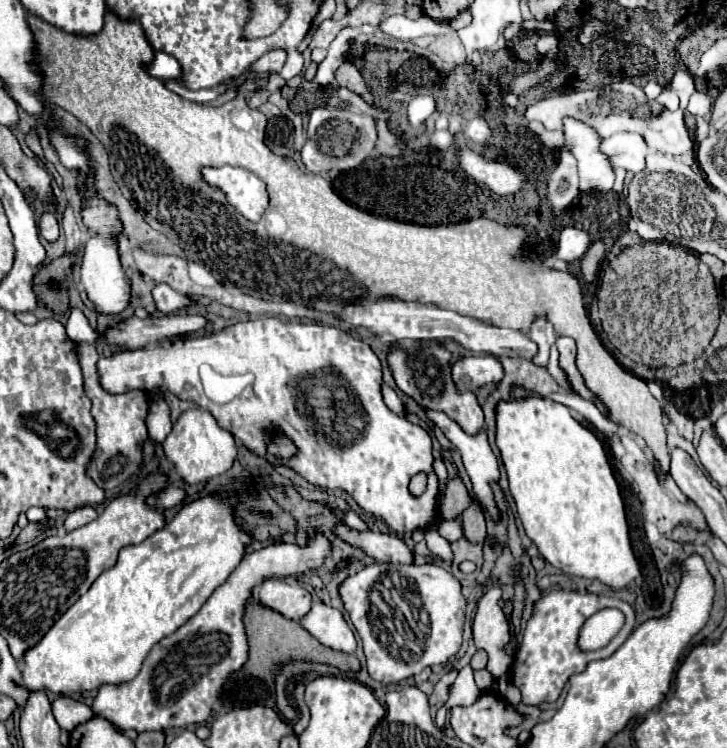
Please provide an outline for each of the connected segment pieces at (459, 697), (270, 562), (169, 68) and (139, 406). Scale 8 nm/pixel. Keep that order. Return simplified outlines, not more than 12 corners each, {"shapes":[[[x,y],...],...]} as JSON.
{"shapes":[[[470,666],[458,672],[450,698],[436,713],[439,729],[446,728],[445,714],[454,706],[470,706],[478,700]],[[330,552],[248,554],[94,716],[136,732],[204,722],[248,658],[256,584],[314,570]],[[156,52],[146,68],[152,76],[174,78],[182,76],[180,62]],[[94,344],[76,346],[96,420],[86,474],[116,488],[140,466],[146,392],[108,394]]]}

